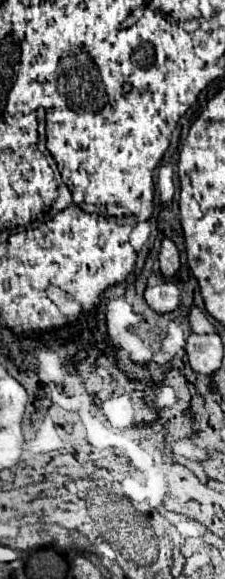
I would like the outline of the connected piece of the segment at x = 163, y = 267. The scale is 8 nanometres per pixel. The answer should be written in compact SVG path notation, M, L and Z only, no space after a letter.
M164 238L161 243L158 261L160 273L168 279L178 272L180 269L180 255L174 241Z

